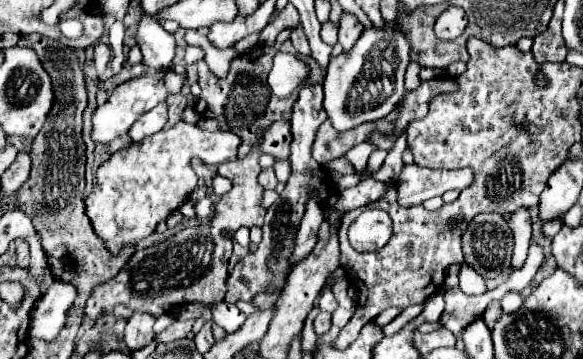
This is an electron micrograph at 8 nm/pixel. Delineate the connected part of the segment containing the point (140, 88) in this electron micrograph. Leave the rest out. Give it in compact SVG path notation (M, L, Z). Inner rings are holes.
M167 68L167 70L147 70L145 76L141 78L133 78L127 80L123 84L119 84L111 94L109 100L101 106L95 108L93 112L93 130L91 130L91 138L95 144L109 144L111 140L123 136L125 132L129 132L131 124L137 120L137 116L145 114L147 110L151 110L153 106L157 106L159 102L163 102L169 94L179 92L181 86L185 82L185 74L177 74L175 70Z

